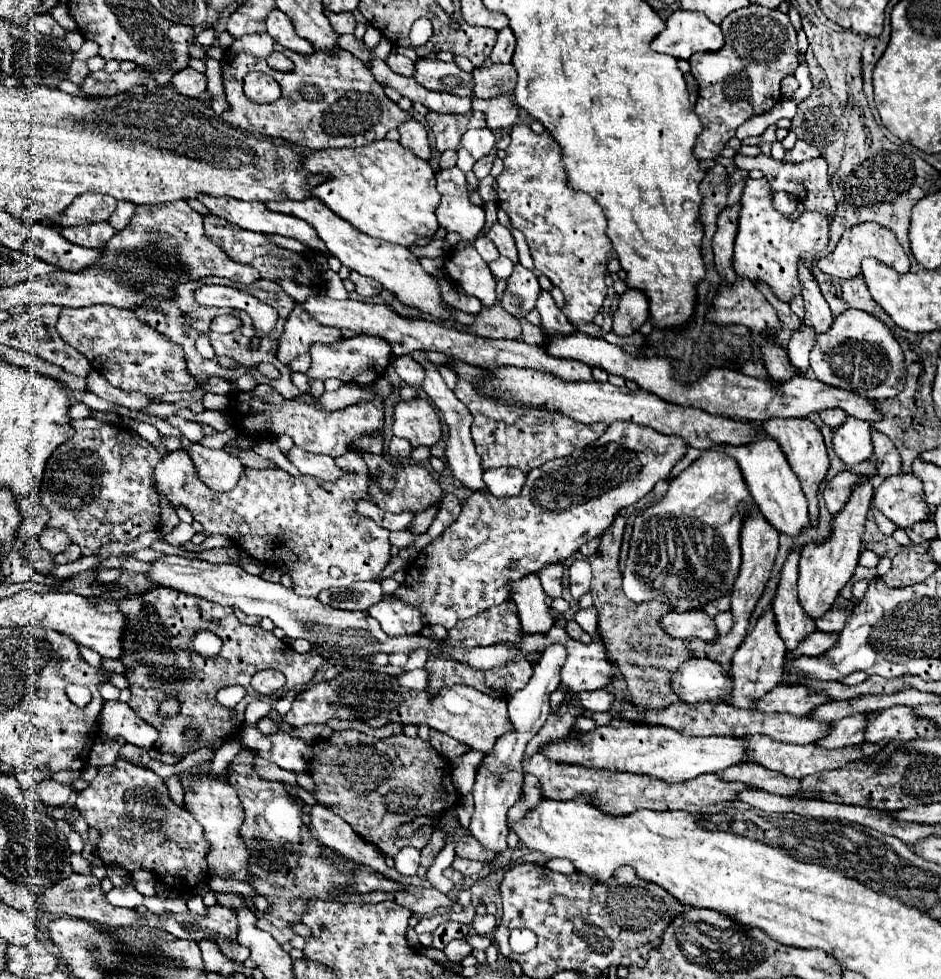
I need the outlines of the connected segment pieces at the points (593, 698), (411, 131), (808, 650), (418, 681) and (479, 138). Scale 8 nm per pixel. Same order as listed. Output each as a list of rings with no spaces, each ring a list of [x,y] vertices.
[[[601,689],[579,693],[579,699],[587,711],[609,711],[611,703],[613,703],[613,695],[609,695],[607,691],[601,691]]]
[[[407,119],[403,121],[399,127],[401,133],[401,143],[405,147],[409,147],[415,155],[419,155],[421,159],[429,159],[431,157],[431,149],[429,149],[429,141],[427,141],[427,129],[417,121],[417,119]]]
[[[813,631],[807,635],[807,639],[803,639],[795,651],[787,651],[787,661],[795,661],[801,655],[823,655],[823,651],[827,651],[829,647],[833,647],[837,635],[831,633],[821,633],[821,631]]]
[[[417,669],[417,671],[409,671],[409,673],[405,673],[405,675],[399,675],[397,679],[399,679],[399,685],[403,685],[403,687],[407,687],[407,689],[417,689],[417,691],[421,691],[421,689],[425,689],[427,683],[429,683],[427,675],[429,675],[427,671]]]
[[[487,127],[485,129],[471,129],[461,137],[461,147],[467,149],[475,161],[489,155],[493,151],[495,143],[497,143],[497,139],[495,139],[493,131]]]

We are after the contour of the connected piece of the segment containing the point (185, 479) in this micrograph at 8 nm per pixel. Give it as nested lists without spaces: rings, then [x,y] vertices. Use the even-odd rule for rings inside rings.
[[[177,449],[163,457],[155,467],[155,485],[157,491],[167,495],[171,505],[183,505],[189,509],[195,521],[203,525],[207,537],[215,533],[229,535],[231,543],[241,547],[253,559],[265,565],[285,565],[293,579],[295,593],[317,597],[329,587],[379,579],[391,559],[389,531],[355,511],[355,505],[361,499],[371,501],[367,493],[369,469],[361,453],[349,451],[347,455],[337,457],[335,463],[347,471],[347,475],[337,481],[323,481],[309,475],[293,477],[281,467],[245,467],[237,487],[219,493],[201,481],[187,451]],[[331,565],[341,567],[349,577],[343,577],[341,581],[331,579]]]

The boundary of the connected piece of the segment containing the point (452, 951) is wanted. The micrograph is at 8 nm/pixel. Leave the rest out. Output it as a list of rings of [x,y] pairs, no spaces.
[[[453,939],[447,947],[445,947],[445,955],[451,959],[451,961],[461,961],[465,959],[469,953],[473,953],[473,947],[465,941],[465,939]]]

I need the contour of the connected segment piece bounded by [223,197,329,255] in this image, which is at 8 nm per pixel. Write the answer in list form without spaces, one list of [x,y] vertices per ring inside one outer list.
[[[225,197],[223,199],[223,217],[227,217],[227,221],[237,223],[239,227],[243,227],[247,231],[293,237],[293,239],[299,239],[301,243],[309,245],[311,249],[329,255],[327,247],[323,247],[321,239],[317,237],[315,229],[309,223],[305,223],[303,219],[285,215],[285,213],[273,213],[261,201],[239,201],[239,199]]]

